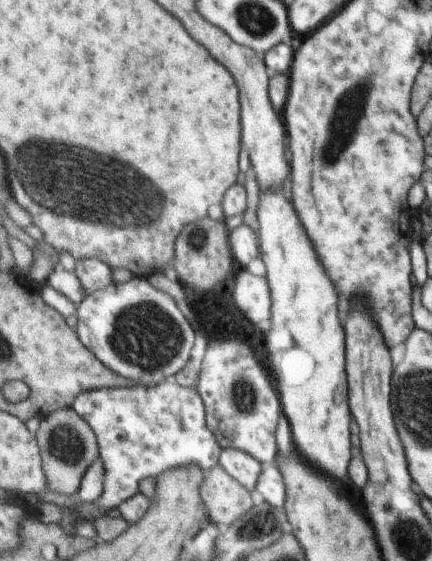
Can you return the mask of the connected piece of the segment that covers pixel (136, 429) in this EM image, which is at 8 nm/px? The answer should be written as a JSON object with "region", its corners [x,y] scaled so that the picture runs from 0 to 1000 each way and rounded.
{"region":[[[405,676],[354,688],[303,688],[287,692],[234,692],[213,699],[181,704],[174,709],[169,727],[185,738],[222,772],[222,783],[231,799],[231,813],[241,818],[243,850],[241,877],[225,893],[185,893],[178,889],[174,906],[132,902],[125,897],[104,895],[97,913],[88,918],[90,930],[132,932],[141,943],[160,952],[171,952],[178,929],[225,929],[229,922],[248,922],[257,907],[273,907],[287,893],[303,889],[324,875],[324,861],[336,852],[366,850],[382,838],[407,832],[458,829],[475,843],[509,822],[514,793],[505,786],[479,747],[479,729],[472,709],[451,692],[431,692],[414,686]]]}

